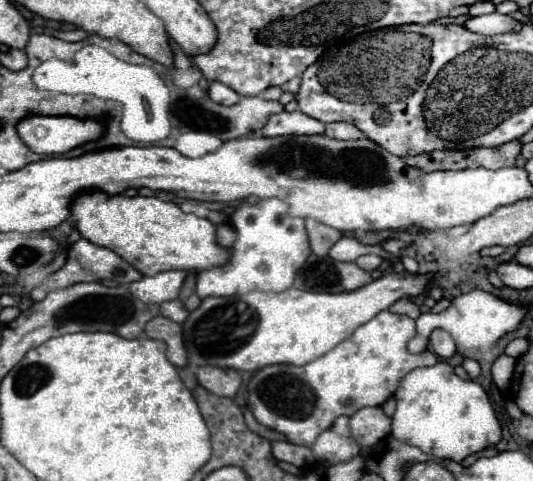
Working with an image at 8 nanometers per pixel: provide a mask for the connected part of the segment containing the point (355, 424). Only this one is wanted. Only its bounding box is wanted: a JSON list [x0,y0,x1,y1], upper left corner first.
[350,407,390,447]

